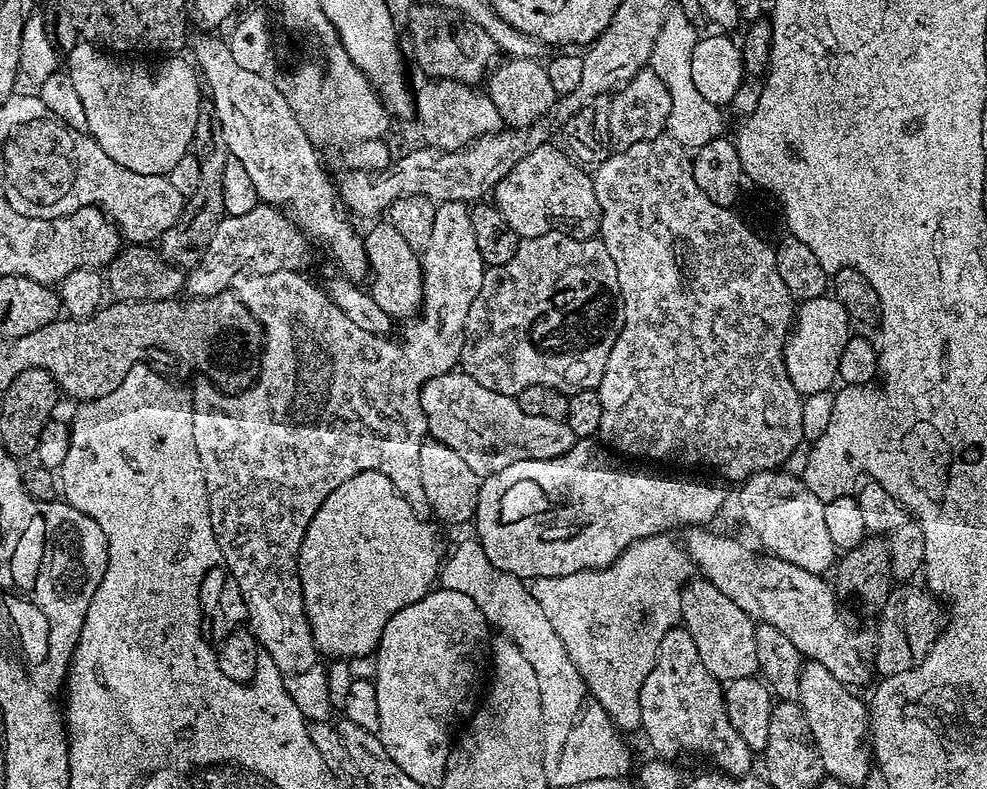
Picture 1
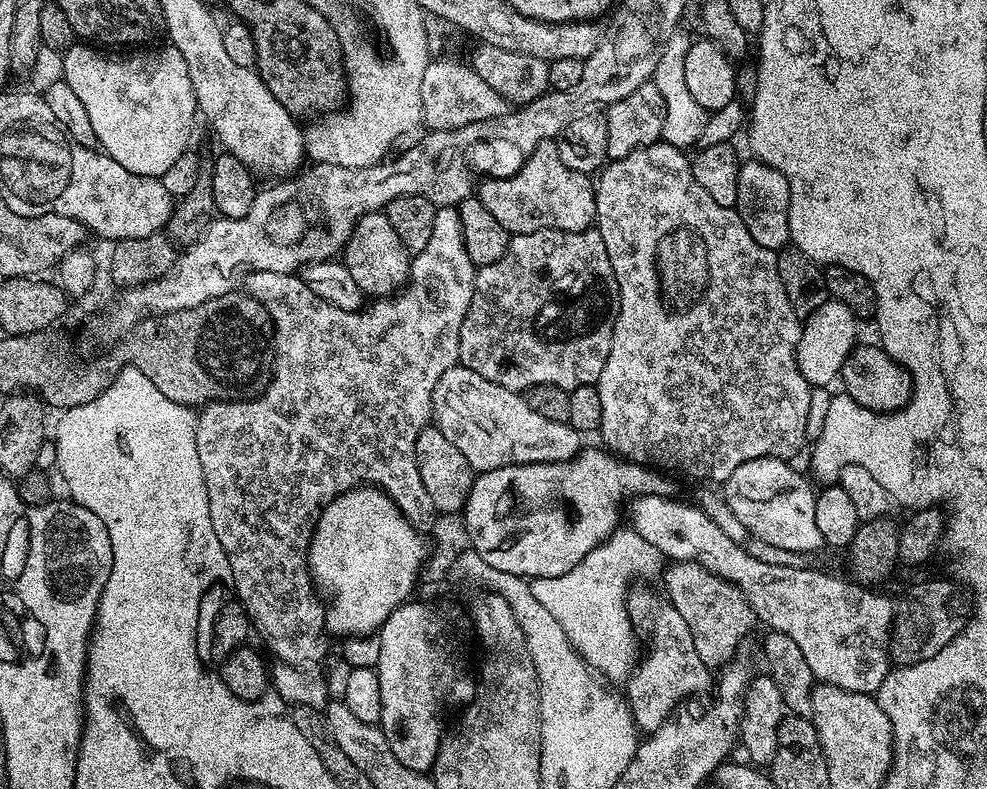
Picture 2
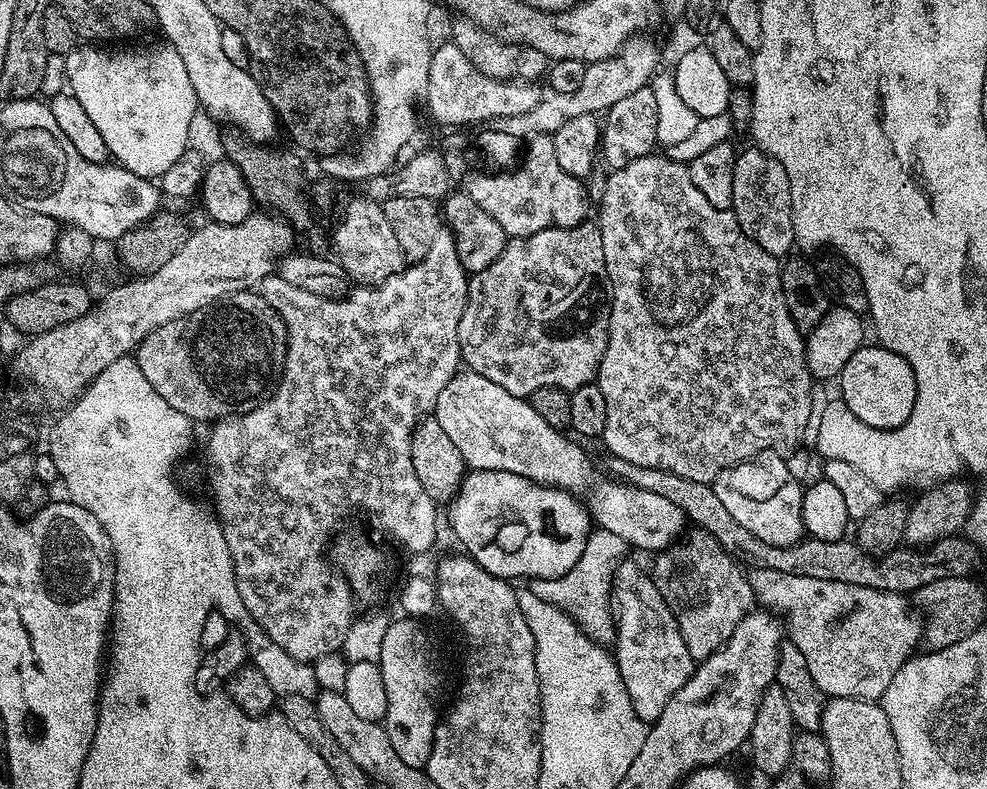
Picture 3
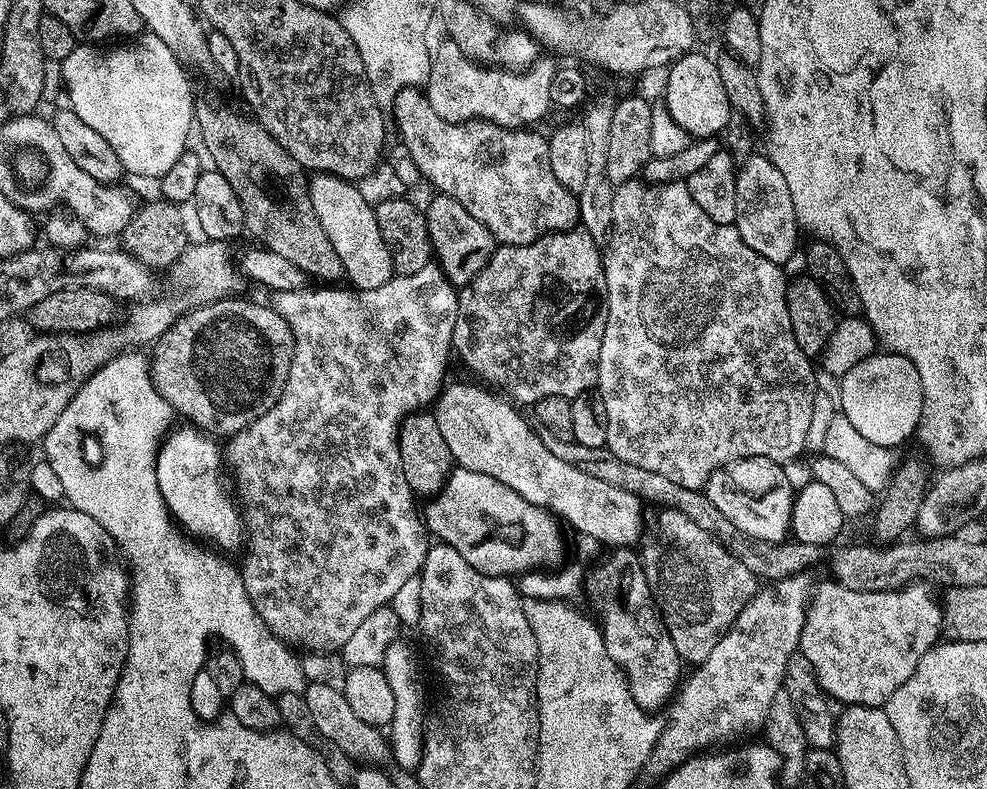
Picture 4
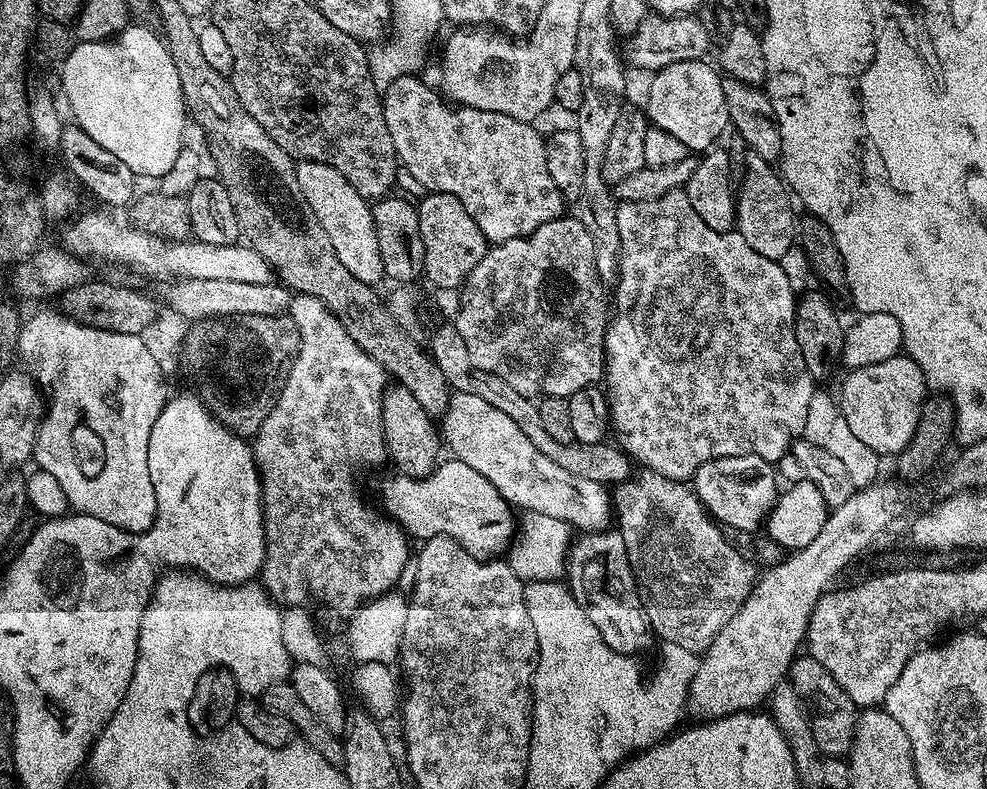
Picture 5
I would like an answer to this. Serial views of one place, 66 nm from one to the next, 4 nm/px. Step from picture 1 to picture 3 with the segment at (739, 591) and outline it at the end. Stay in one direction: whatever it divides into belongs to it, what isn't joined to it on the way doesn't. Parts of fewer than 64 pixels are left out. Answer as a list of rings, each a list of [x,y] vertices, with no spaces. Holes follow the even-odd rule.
[[[631,486],[625,487],[624,504],[591,504],[587,505],[588,515],[599,527],[610,530],[610,534],[618,534],[625,545],[645,548],[649,554],[671,548],[676,536],[686,525],[683,510],[674,506],[670,498],[662,498],[662,494],[654,494],[650,490],[642,490]],[[753,567],[748,572],[748,581],[753,597],[759,603],[761,600],[765,609],[779,614],[786,621],[787,635],[788,632],[792,635],[789,636],[790,642],[802,650],[802,658],[806,658],[806,670],[810,670],[810,678],[814,678],[825,697],[879,701],[891,686],[894,674],[898,674],[902,665],[912,659],[917,651],[916,643],[921,643],[922,617],[919,611],[914,610],[907,595],[834,582],[826,578],[782,574],[782,570],[769,568]]]

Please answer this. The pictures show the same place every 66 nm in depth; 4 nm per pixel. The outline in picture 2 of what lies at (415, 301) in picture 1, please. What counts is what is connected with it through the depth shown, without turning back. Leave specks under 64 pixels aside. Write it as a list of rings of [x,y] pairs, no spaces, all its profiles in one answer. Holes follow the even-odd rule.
[[[383,211],[368,212],[356,221],[348,243],[344,245],[342,263],[368,298],[387,298],[410,280],[410,253]]]

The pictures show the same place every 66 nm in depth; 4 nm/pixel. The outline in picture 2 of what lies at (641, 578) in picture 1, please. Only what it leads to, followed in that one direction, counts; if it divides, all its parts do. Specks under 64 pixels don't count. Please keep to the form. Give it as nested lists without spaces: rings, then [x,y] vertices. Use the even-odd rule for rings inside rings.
[[[624,526],[590,550],[590,554],[586,554],[574,570],[566,570],[566,574],[558,574],[554,578],[533,579],[532,593],[542,606],[546,606],[546,610],[550,610],[550,614],[554,614],[574,650],[578,650],[593,672],[608,682],[624,682],[638,663],[636,640],[632,637],[632,624],[628,621],[628,583],[632,576],[659,577],[665,564],[665,557],[655,544],[644,540],[631,527]]]

